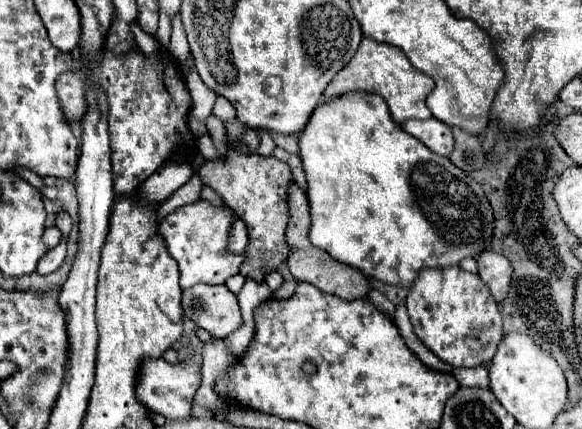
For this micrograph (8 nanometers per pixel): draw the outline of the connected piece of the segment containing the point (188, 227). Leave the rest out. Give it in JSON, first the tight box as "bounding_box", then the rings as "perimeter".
{"bounding_box":[158,199,242,289],"perimeter":[[[200,199],[196,203],[178,207],[158,225],[158,235],[164,239],[170,255],[178,261],[182,289],[194,287],[196,283],[212,285],[212,257],[216,257],[214,279],[216,279],[216,273],[238,273],[242,255],[234,255],[228,251],[228,229],[230,229],[232,217],[234,213],[230,209],[218,209],[208,201]]]}

